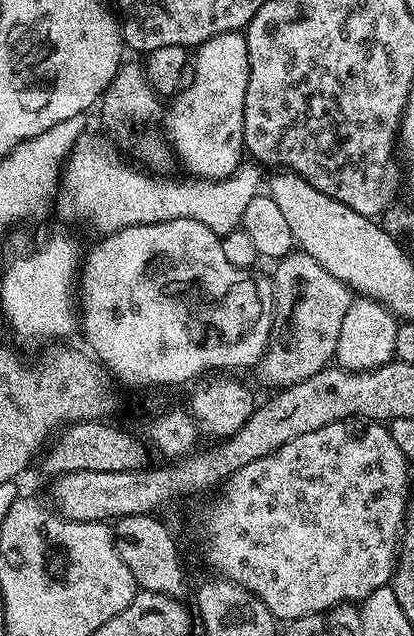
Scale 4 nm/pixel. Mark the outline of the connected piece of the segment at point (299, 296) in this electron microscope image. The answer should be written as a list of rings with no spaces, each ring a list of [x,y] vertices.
[[[292,251],[281,258],[272,272],[274,282],[274,326],[266,353],[256,366],[258,377],[275,390],[295,385],[316,371],[327,368],[335,360],[336,339],[352,300],[352,290],[340,279],[328,275],[312,255]]]

